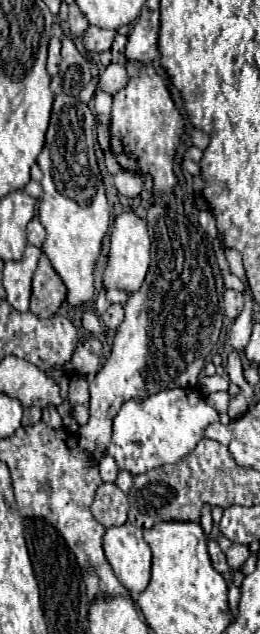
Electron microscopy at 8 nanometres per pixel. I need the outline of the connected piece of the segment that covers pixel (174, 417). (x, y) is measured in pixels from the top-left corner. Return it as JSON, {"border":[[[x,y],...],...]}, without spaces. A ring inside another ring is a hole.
{"border":[[[163,389],[145,399],[131,399],[121,407],[113,419],[113,437],[105,453],[115,459],[119,469],[139,475],[151,467],[185,457],[203,439],[203,429],[215,421],[219,421],[217,411],[197,389]]]}

